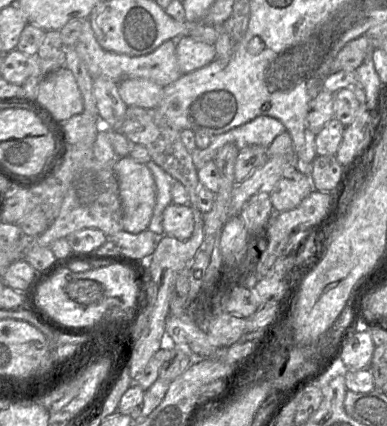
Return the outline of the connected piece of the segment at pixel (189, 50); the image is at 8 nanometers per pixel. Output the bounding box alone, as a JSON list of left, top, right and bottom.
[176,36,216,74]

